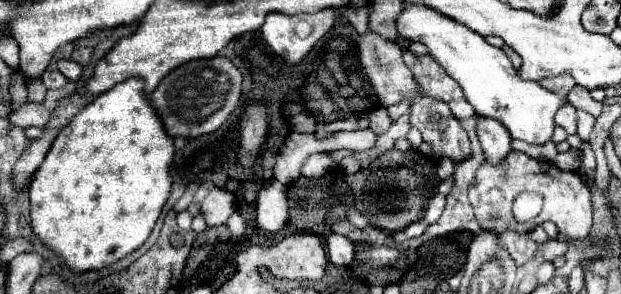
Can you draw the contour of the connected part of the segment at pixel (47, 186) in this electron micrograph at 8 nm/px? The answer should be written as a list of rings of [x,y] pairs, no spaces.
[[[129,78],[85,106],[55,138],[43,164],[29,184],[31,230],[51,248],[69,270],[83,274],[103,270],[133,254],[149,238],[163,204],[171,192],[169,166],[173,162],[173,140],[167,138],[151,102],[143,96],[141,78]]]

